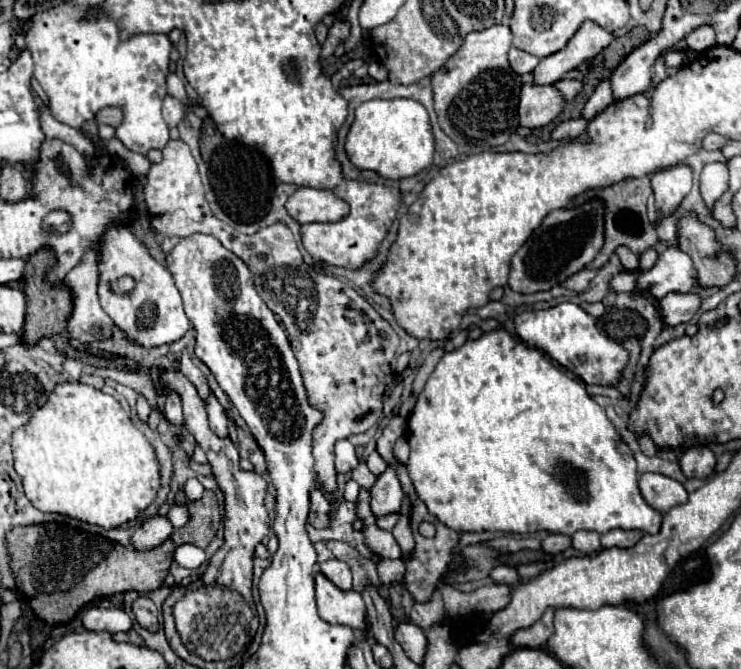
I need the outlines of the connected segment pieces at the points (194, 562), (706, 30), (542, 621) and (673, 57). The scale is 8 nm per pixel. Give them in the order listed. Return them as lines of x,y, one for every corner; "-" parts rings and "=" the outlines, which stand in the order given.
181,544
175,548
173,558
183,568
199,568
205,562
205,552
193,544
=
707,24
695,28
693,32
689,32
689,36
685,40
687,40
687,46
691,50
695,50
695,52
703,52
705,48
711,48
711,46
717,44
715,30
711,26
707,26
=
547,608
545,614
535,622
531,624
529,628
521,628
513,634
513,644
519,648
539,648
543,646
549,636
553,634
553,612
555,608
=
667,50
664,62
667,66
679,68
685,64
685,56
687,56
687,50

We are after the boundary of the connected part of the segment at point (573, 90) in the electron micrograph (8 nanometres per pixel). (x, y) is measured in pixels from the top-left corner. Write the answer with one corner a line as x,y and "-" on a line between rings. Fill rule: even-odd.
557,80
555,88
561,92
565,102
571,102
583,90
583,82
581,80

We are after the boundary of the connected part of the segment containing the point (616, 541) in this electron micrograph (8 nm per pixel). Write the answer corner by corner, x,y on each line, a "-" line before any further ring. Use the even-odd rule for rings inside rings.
611,530
601,536
601,546
619,546
619,548
631,548
641,540
641,530

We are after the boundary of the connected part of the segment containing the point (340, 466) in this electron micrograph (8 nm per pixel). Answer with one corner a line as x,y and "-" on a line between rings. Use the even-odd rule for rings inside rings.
339,440
335,444
335,470
337,472
351,472
357,466
355,446
349,440

